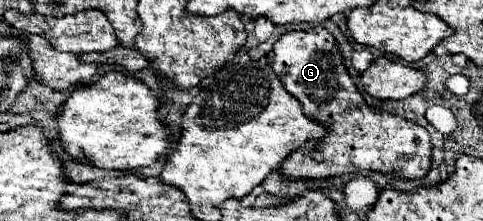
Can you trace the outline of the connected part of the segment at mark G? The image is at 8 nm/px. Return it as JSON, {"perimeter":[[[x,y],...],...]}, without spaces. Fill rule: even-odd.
{"perimeter":[[[324,27],[284,33],[272,49],[274,69],[282,75],[286,91],[300,99],[306,115],[326,125],[328,133],[318,141],[320,151],[310,151],[310,143],[294,151],[284,163],[282,173],[290,179],[324,179],[352,171],[380,171],[396,177],[424,177],[432,167],[430,133],[418,123],[400,115],[376,111],[368,105],[354,85],[336,39]]]}

